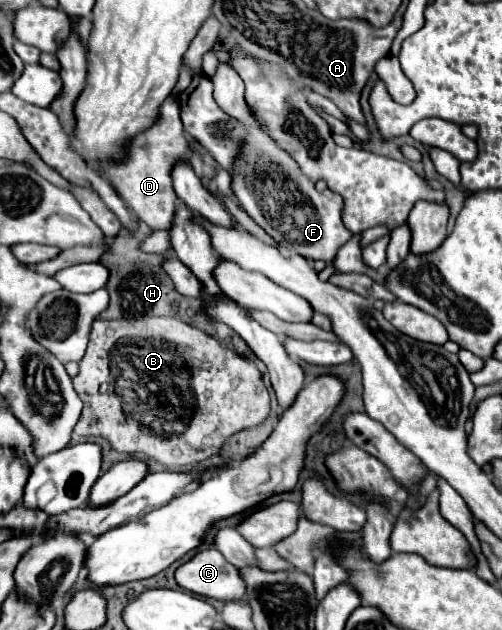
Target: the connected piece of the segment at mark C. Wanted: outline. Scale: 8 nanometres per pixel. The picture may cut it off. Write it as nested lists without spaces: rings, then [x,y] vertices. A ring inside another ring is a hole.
[[[215,548],[201,550],[189,562],[181,564],[175,572],[175,580],[181,588],[213,600],[229,602],[247,596],[247,584],[239,568],[231,566]]]

